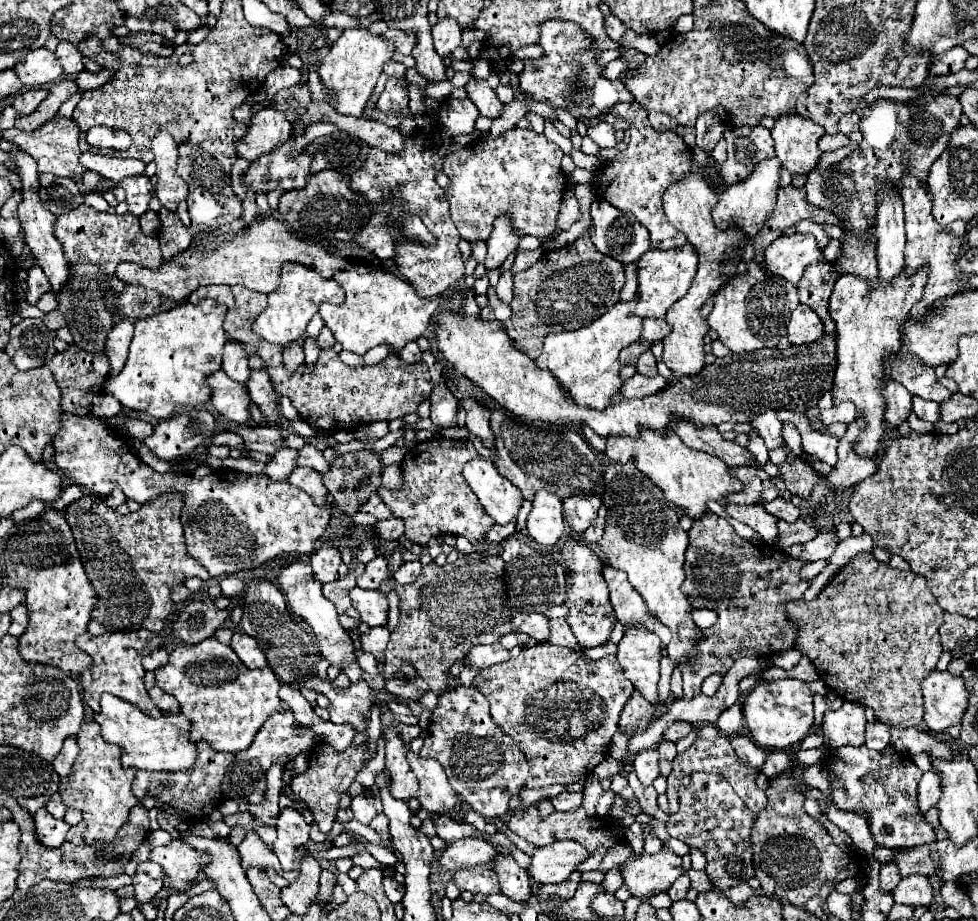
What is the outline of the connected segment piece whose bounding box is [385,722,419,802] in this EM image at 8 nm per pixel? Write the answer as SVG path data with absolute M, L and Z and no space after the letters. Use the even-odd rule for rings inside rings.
M393 722L385 732L387 734L387 748L385 748L387 764L385 764L385 770L387 770L387 774L391 774L391 794L395 794L395 798L399 798L403 802L409 802L411 798L417 798L419 782L417 782L415 774L411 772L411 768L405 760L409 746L403 744L403 740L395 734L395 730L393 730L395 724L397 722Z

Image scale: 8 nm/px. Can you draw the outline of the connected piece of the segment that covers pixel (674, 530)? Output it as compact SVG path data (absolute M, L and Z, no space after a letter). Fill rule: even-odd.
M633 462L611 464L605 472L605 484L607 484L607 492L603 494L603 502L609 508L609 512L607 512L607 536L603 536L599 542L599 556L603 562L613 566L615 570L627 572L629 582L647 602L649 614L655 616L661 624L669 626L673 636L671 636L671 642L667 644L667 656L673 660L673 664L679 666L683 662L681 658L689 658L689 662L691 662L697 656L695 648L697 648L697 642L703 638L703 634L697 628L697 624L693 622L693 618L691 618L693 606L691 606L687 594L683 594L683 590L681 590L681 584L685 582L683 564L685 564L685 550L689 546L689 540L687 540L685 530L679 526L679 514L677 514L675 506L671 506L663 498L663 492L649 478L645 478L643 474L637 472Z

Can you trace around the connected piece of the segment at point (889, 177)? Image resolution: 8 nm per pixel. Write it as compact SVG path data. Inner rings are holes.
M939 94L929 102L893 102L893 100L875 100L861 114L859 130L863 134L863 142L859 150L843 158L837 168L855 182L855 190L859 194L863 214L869 222L869 232L875 228L875 208L877 208L877 192L883 182L891 182L899 190L899 182L903 174L911 174L919 178L923 184L927 180L931 164L943 154L949 146L953 130L959 128L961 118L961 102L955 96Z

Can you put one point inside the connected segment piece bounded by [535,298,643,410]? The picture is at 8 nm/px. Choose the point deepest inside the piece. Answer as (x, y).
(586, 362)

